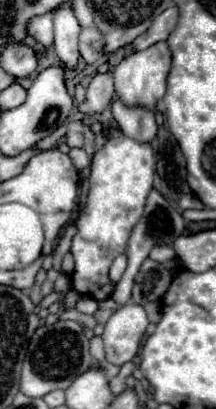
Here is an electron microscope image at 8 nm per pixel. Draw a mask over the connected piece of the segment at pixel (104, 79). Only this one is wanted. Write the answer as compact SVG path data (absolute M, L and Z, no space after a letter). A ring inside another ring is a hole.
M106 72L106 74L96 74L88 86L88 92L86 92L86 102L80 104L80 110L90 116L90 114L96 114L96 112L102 112L106 106L110 106L114 98L114 80L112 80L112 74Z

